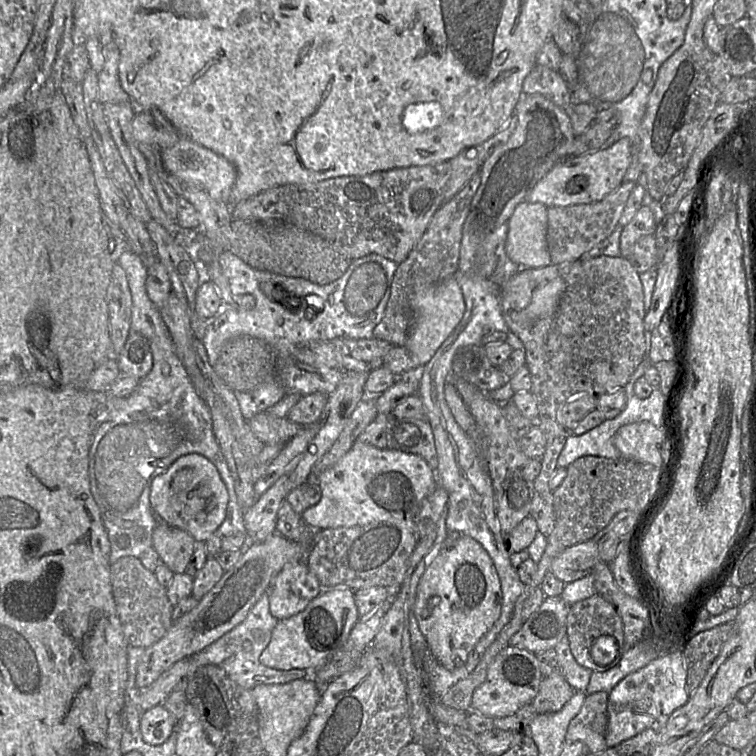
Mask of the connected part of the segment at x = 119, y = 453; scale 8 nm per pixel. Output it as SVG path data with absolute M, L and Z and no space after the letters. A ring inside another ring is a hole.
M132 251L123 252L118 260L126 273L131 296L131 329L141 333L149 342L153 364L150 371L139 381L135 389L124 397L124 402L112 413L111 417L101 423L94 431L89 451L89 478L92 496L100 510L103 525L111 544L110 566L122 557L141 556L153 546L153 530L160 522L150 504L150 492L153 479L165 473L171 464L186 454L199 454L208 459L217 469L228 492L228 504L225 519L217 529L221 537L246 535L241 509L234 490L234 481L214 436L212 417L206 402L199 395L189 375L176 354L174 342L165 324L160 308L149 298L146 290L147 267L139 255Z

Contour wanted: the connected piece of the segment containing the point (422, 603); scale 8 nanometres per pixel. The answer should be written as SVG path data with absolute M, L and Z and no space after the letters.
M461 534L457 541L446 540L422 575L416 590L414 613L428 649L449 671L463 666L478 641L498 620L502 608L501 582L484 547Z

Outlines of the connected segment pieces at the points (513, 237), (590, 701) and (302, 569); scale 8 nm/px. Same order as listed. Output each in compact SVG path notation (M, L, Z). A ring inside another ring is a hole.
M523 201L508 220L506 254L522 269L551 264L548 250L548 207L543 203Z
M605 691L586 695L580 711L568 725L566 741L584 743L590 753L600 753L608 748L605 740L608 695Z
M305 561L286 564L268 590L269 610L278 621L303 611L322 592L317 577Z

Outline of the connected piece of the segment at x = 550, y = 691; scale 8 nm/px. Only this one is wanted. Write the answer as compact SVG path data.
M558 670L543 677L539 690L531 704L537 714L553 713L561 710L571 699L574 690Z

